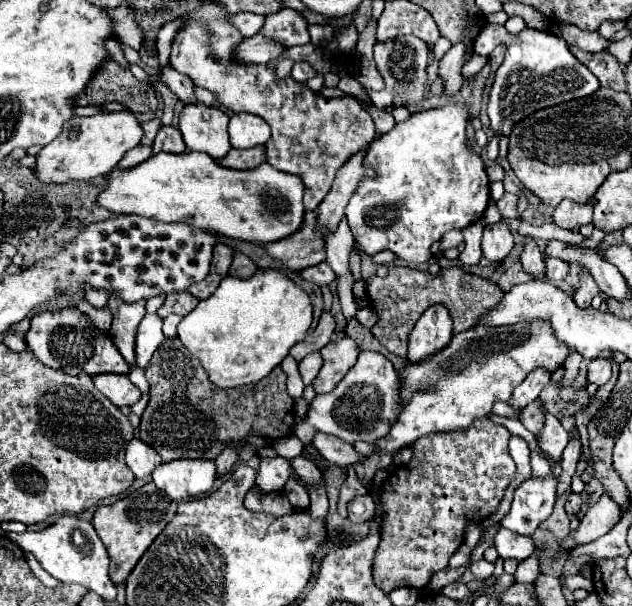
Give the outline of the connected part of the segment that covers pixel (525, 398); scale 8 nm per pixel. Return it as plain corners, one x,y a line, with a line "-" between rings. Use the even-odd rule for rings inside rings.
534,369
532,373
528,373
528,377
514,389
510,405
516,409
524,409
528,403
536,401
542,387
550,381
550,375
552,373
548,373
548,369

